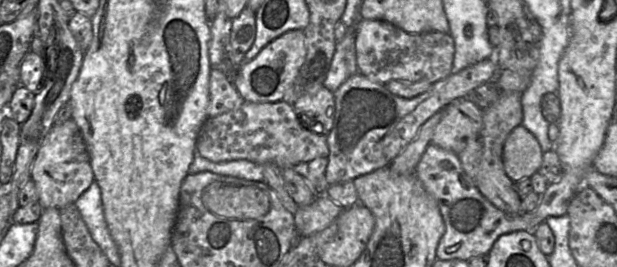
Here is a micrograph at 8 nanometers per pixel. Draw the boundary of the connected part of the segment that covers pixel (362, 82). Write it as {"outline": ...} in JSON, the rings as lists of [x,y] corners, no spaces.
{"outline":[[[489,58],[433,83],[428,91],[411,99],[392,94],[383,84],[371,80],[359,72],[351,75],[334,92],[335,112],[333,125],[327,134],[329,154],[325,177],[328,184],[332,185],[342,181],[354,180],[361,175],[389,166],[415,138],[420,127],[429,118],[437,112],[443,111],[452,102],[468,98],[472,90],[478,86],[494,81],[499,71],[494,58]]]}

